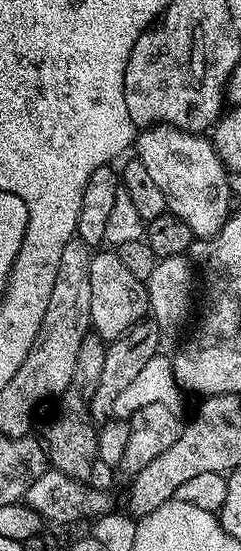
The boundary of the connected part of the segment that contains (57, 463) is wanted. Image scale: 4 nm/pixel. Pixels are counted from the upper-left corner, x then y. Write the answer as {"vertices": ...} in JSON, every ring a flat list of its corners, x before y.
{"vertices":[[87,334,84,342,80,342,80,352,76,354,76,370,72,370,72,382,57,401,58,417,44,435,49,467,83,482,89,481,92,462,98,460,98,428,90,416,90,399,94,397,100,373,104,371,106,346,107,341,97,334]]}

